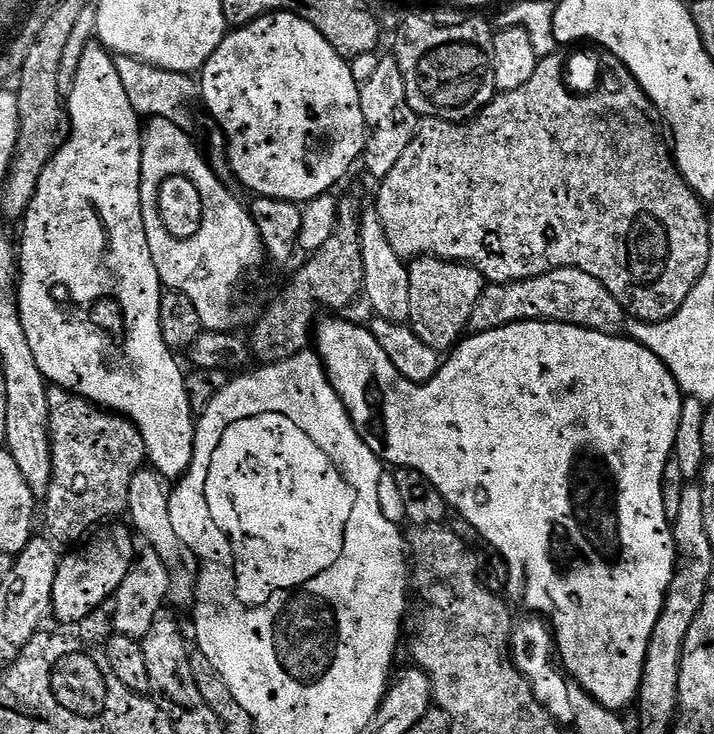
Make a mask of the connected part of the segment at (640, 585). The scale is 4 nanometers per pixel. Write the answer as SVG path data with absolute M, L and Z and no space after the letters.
M344 318L328 319L332 320L321 319L315 329L314 348L324 363L328 381L334 386L338 398L342 398L348 416L366 446L370 446L374 455L382 457L385 465L392 464L393 469L418 470L435 486L438 494L442 494L455 515L457 512L486 543L493 544L504 555L508 563L509 594L525 608L525 613L535 614L550 625L559 663L577 685L617 714L623 713L623 708L631 704L633 707L640 694L650 634L654 634L658 614L662 614L668 587L676 573L676 543L671 523L666 518L666 506L662 502L662 474L666 470L666 462L674 456L678 422L682 418L686 397L662 358L624 334L607 336L573 324L527 320L469 335L452 349L434 378L425 384L415 384L398 374L394 362L386 358L386 350L378 346L374 334L367 327L359 328L348 320L340 320Z

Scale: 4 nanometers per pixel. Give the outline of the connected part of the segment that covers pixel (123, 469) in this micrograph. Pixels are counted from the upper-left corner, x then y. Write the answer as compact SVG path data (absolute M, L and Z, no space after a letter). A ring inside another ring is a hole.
M55 386L48 390L48 433L52 447L52 477L48 493L42 498L42 520L44 516L47 535L57 545L72 546L83 541L97 526L127 513L130 482L134 474L145 467L148 451L142 434L128 417L117 416L115 412L99 408L73 392Z

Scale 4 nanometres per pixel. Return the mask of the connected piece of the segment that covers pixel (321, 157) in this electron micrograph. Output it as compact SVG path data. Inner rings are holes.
M271 12L268 16L259 16L254 22L237 27L225 35L224 40L214 50L214 54L204 63L204 67L198 76L202 104L212 111L214 119L220 123L224 136L228 139L226 155L230 165L231 175L237 176L246 187L256 196L269 196L279 200L290 200L293 202L307 202L331 193L332 187L351 170L357 167L358 161L364 155L364 147L368 145L368 127L362 118L362 102L360 101L360 85L357 84L352 65L344 57L310 26L302 18L298 18L293 12Z

